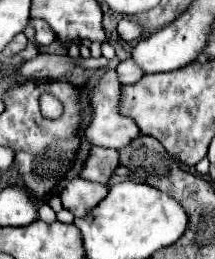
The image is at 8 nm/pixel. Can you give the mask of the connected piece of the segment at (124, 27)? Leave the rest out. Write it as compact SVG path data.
M124 16L118 23L117 34L120 39L131 42L141 36L142 28Z

